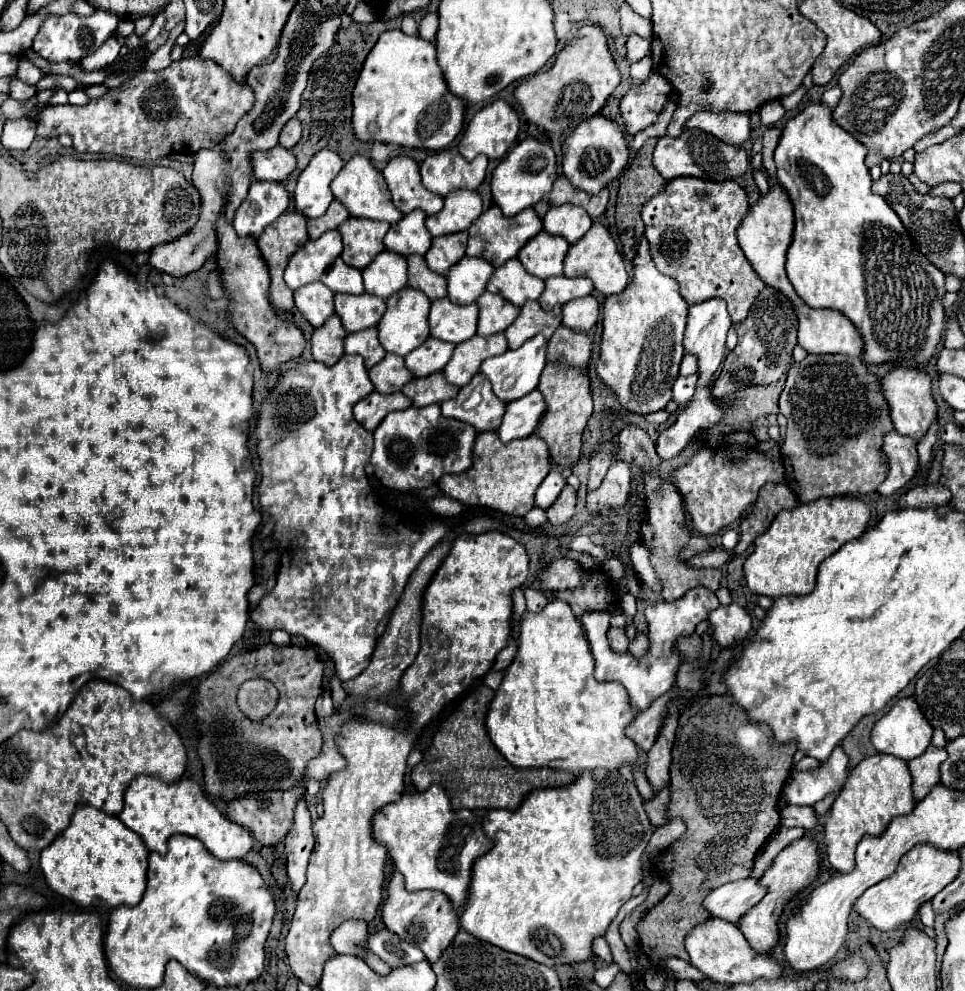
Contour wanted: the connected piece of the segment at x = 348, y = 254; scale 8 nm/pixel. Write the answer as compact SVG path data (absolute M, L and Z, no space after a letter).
M348 218L342 226L338 226L338 232L342 234L344 242L342 260L358 270L366 268L384 250L382 240L388 228L390 228L388 222Z

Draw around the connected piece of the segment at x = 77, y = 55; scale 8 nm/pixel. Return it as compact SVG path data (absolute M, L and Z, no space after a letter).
M96 10L92 16L78 16L78 14L56 16L56 14L48 14L48 16L44 16L44 22L42 22L38 34L34 36L32 50L38 52L42 58L46 58L50 62L62 62L62 60L80 62L82 58L94 54L104 44L104 40L110 34L116 32L118 20L120 18L116 14L108 14L104 10Z

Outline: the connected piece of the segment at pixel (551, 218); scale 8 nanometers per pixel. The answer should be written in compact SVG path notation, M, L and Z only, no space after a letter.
M558 206L550 208L544 216L544 230L566 238L570 244L576 244L592 226L592 218L580 206Z

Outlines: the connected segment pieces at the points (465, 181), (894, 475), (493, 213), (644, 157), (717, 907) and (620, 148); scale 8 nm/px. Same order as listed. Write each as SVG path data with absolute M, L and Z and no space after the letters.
M442 150L430 154L420 164L420 176L426 190L438 196L448 196L452 190L476 190L486 176L486 166L488 158L482 154L472 162L466 162L460 154Z
M890 430L884 436L884 454L888 456L890 462L890 472L888 478L880 484L878 492L884 496L890 496L898 492L916 472L918 468L918 452L916 452L916 440L914 438L904 438L902 434L896 434Z
M492 206L490 210L482 212L480 218L476 218L476 222L472 222L472 226L470 226L470 230L468 230L470 238L468 238L466 256L470 256L470 258L474 258L474 256L484 258L484 260L492 262L494 268L498 268L498 266L502 266L506 260L516 258L518 252L522 250L522 246L524 246L530 238L534 238L540 230L542 230L542 220L536 216L534 208L526 208L526 210L522 210L520 214L516 214L516 216L512 216L512 218L506 218L498 206Z
M648 138L644 142L644 146L638 150L636 158L632 160L630 168L624 170L624 174L620 176L620 188L618 188L618 198L616 198L616 226L618 226L618 234L620 234L620 242L622 242L622 252L626 260L632 260L638 248L638 238L644 234L644 222L642 222L642 206L654 196L658 194L666 182L660 176L660 172L652 166L652 152L656 146L658 138Z
M746 878L728 882L720 888L714 888L704 898L704 908L726 922L736 924L742 914L746 914L754 904L758 904L764 896L764 888L758 884L758 878Z
M596 114L584 120L582 124L578 124L572 136L566 140L562 170L564 170L564 176L572 182L572 186L588 194L598 194L608 182L612 182L624 170L628 162L628 154L630 152L628 152L626 140L618 124Z

